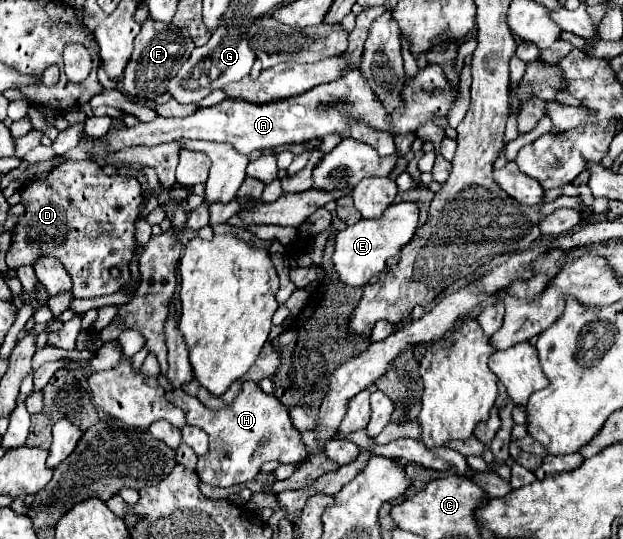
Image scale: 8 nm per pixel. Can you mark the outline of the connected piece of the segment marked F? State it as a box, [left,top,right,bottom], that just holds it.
[122,17,194,101]

